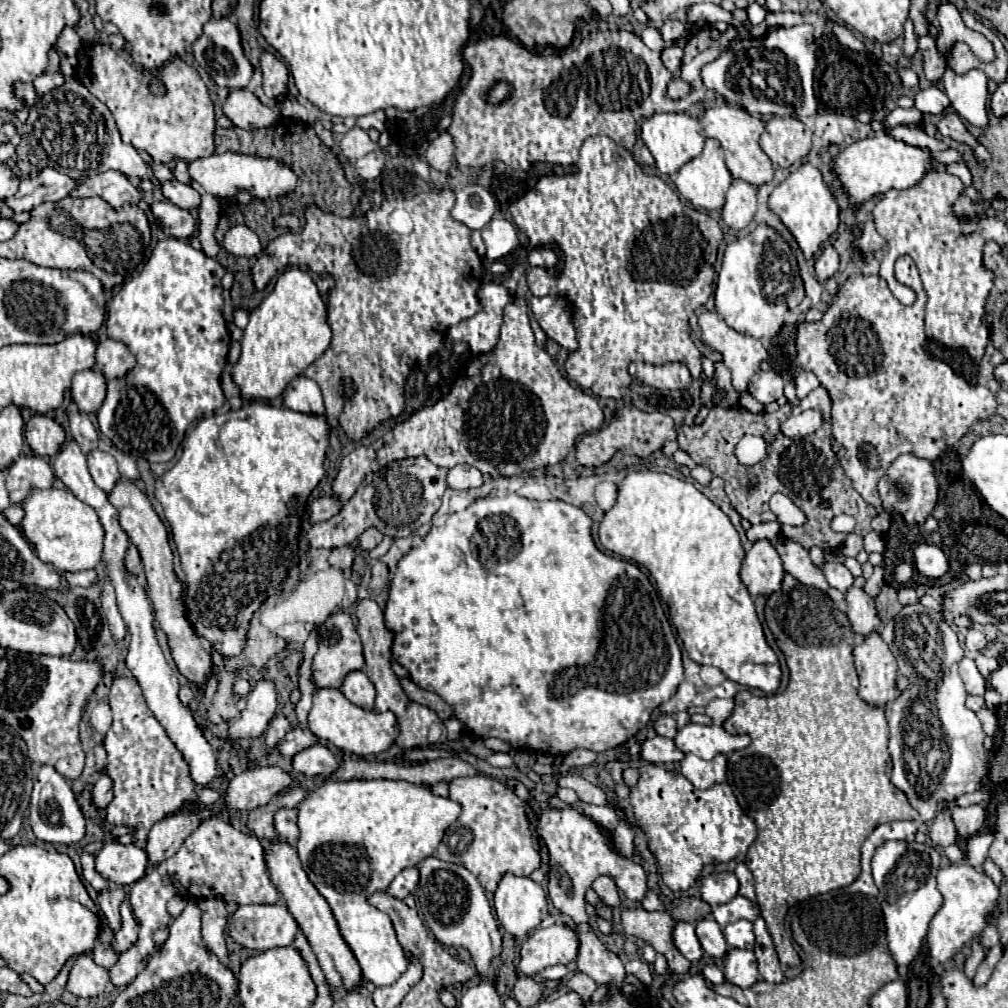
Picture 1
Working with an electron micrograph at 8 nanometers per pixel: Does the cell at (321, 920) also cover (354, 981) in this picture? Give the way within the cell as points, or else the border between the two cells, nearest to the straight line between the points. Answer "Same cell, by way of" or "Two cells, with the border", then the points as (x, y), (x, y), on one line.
Same cell, by way of (335, 950)

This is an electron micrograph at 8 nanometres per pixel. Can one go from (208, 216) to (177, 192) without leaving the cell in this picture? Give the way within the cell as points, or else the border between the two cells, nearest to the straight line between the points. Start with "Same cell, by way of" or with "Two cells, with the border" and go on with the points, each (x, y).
Two cells, with the border (191, 184), (191, 187), (193, 187), (193, 189), (196, 189), (199, 192), (201, 198), (200, 205), (198, 206), (196, 211)

